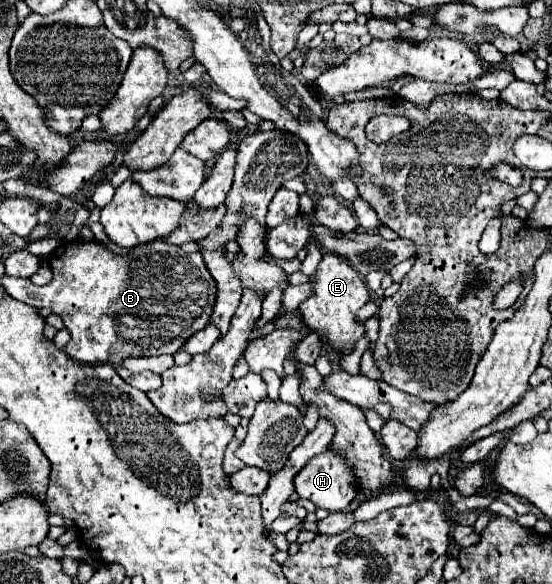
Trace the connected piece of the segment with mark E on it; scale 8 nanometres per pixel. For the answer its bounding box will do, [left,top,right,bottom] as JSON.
[300,254,370,356]

